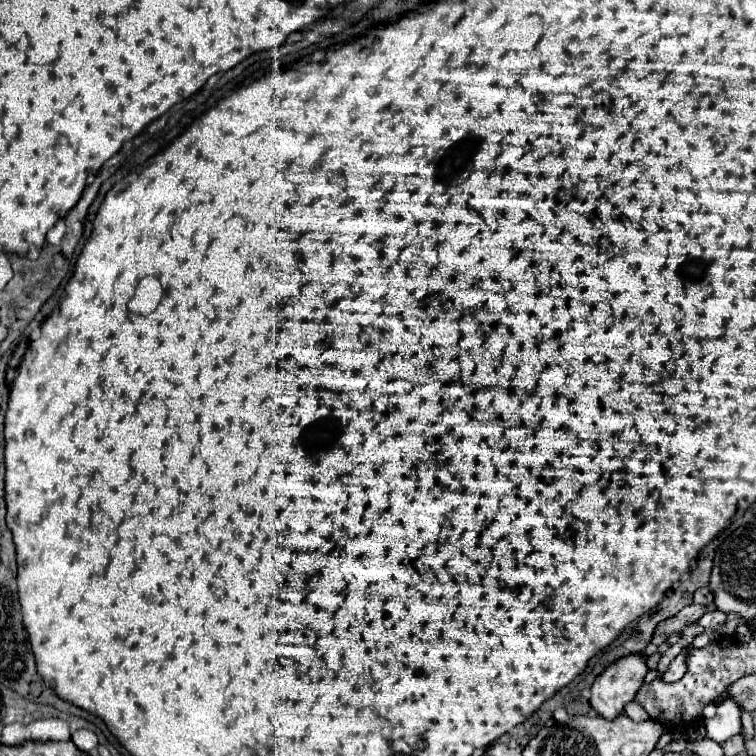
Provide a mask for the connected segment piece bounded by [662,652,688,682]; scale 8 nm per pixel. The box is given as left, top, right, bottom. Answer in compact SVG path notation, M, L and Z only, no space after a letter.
M680 652L680 654L672 660L672 664L668 666L668 670L666 670L664 676L662 676L664 682L676 682L676 680L680 680L680 678L684 676L684 660L686 660L686 656L688 656L688 652Z

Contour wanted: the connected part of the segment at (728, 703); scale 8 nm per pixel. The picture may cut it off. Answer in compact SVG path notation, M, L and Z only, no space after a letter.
M726 696L720 704L718 704L718 714L712 720L704 720L708 738L716 740L718 744L726 742L730 736L740 732L740 702L736 702L732 696Z

